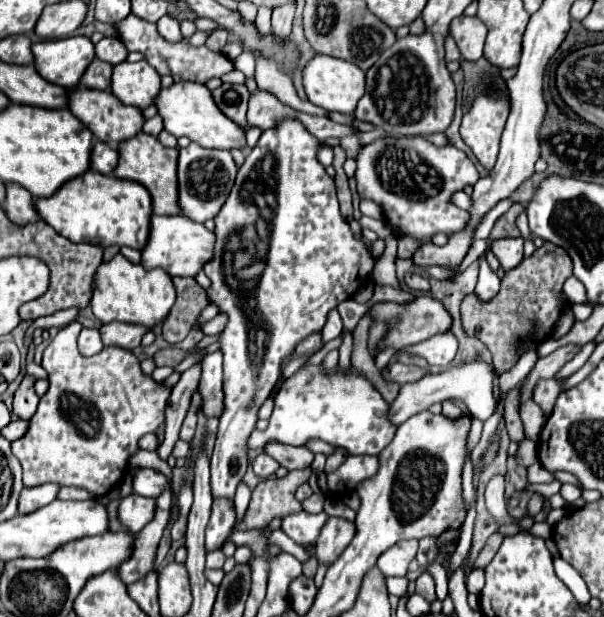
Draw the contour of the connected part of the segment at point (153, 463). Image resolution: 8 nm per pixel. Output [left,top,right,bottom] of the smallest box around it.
[128,449,172,482]

